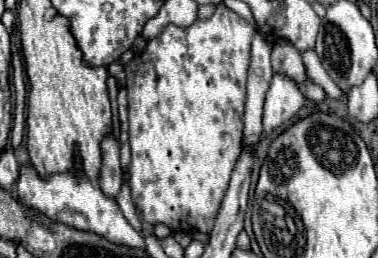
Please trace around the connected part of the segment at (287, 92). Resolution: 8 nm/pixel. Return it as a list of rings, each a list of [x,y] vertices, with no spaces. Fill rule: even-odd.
[[[274,75],[264,101],[264,133],[272,133],[276,127],[290,121],[302,105],[304,97],[298,85],[284,75]]]

